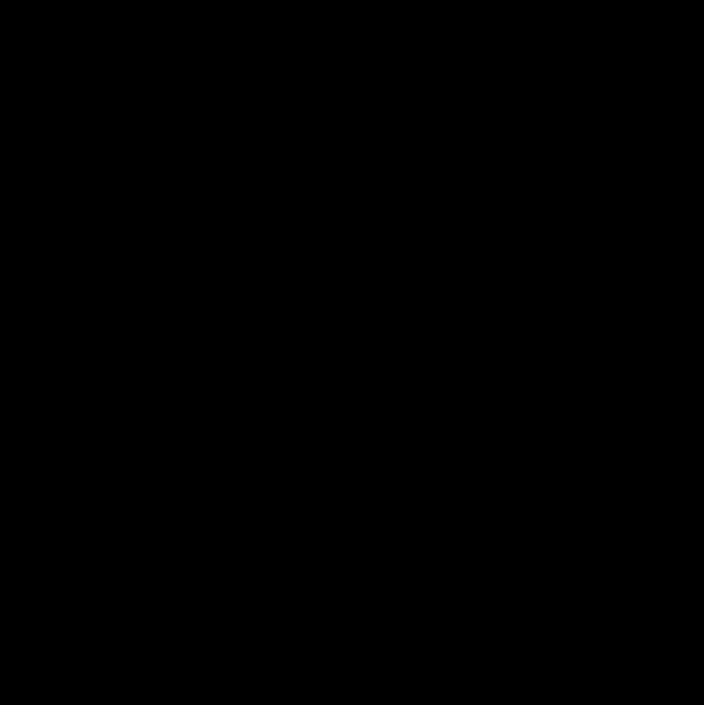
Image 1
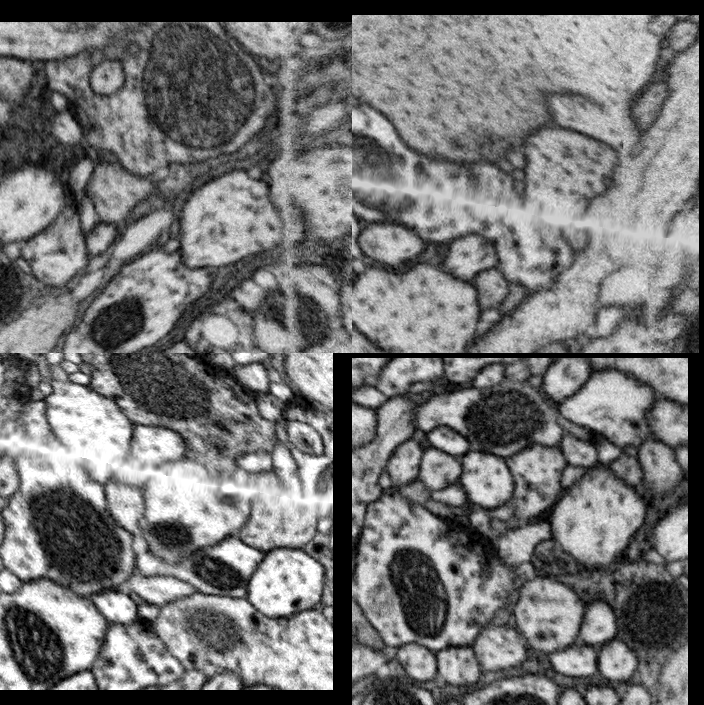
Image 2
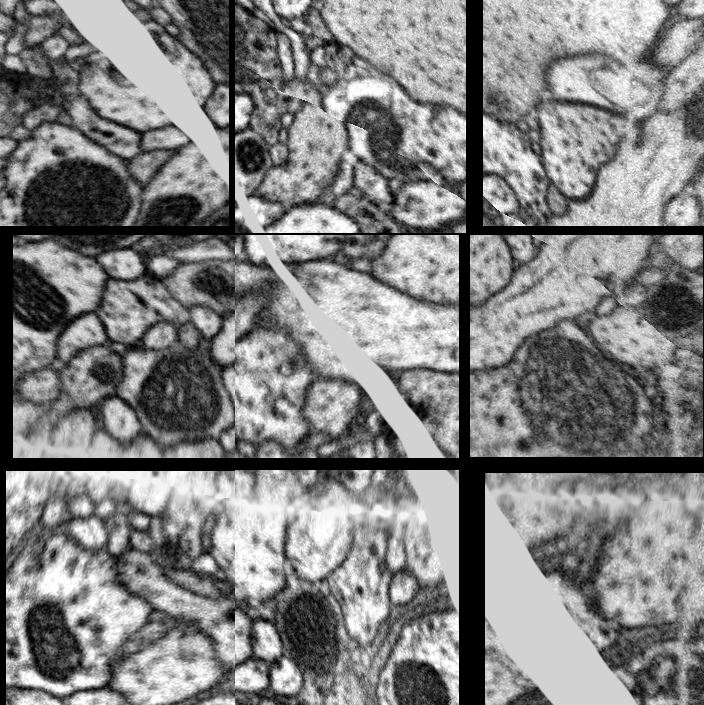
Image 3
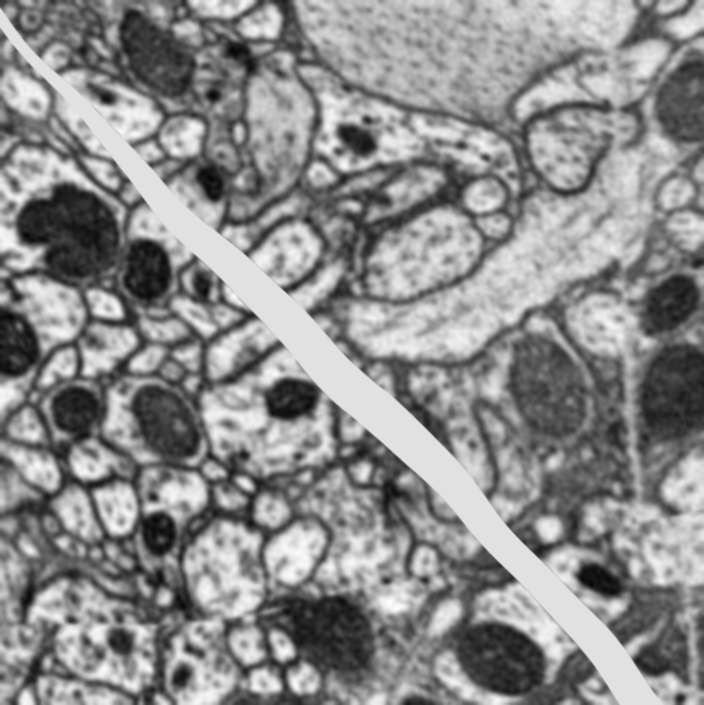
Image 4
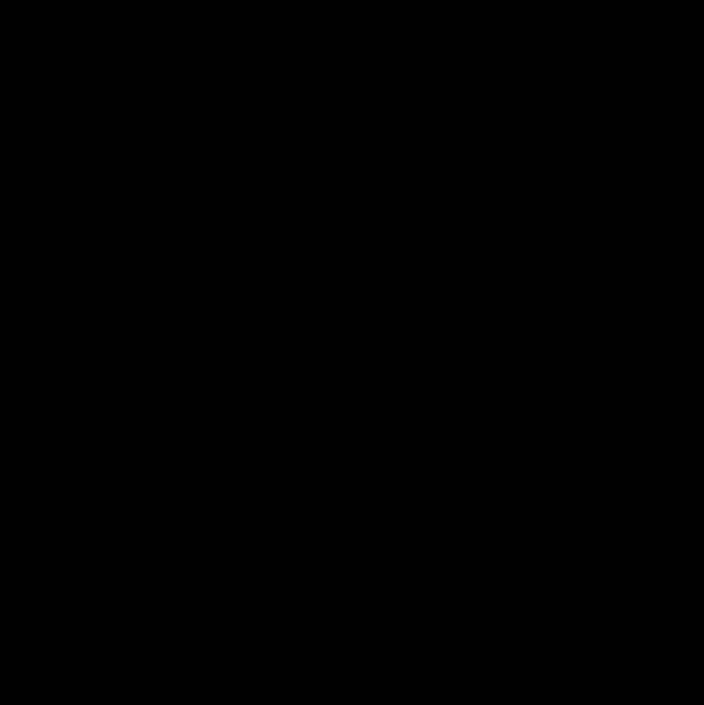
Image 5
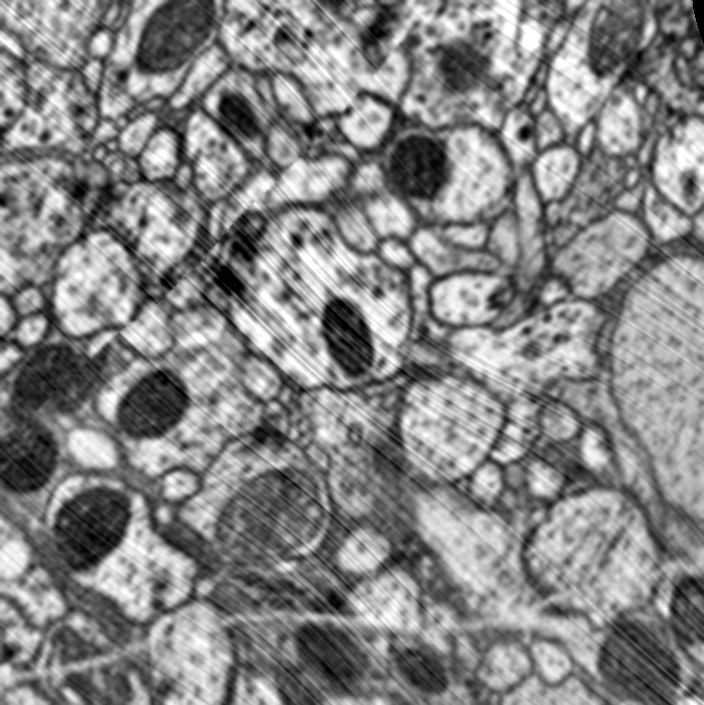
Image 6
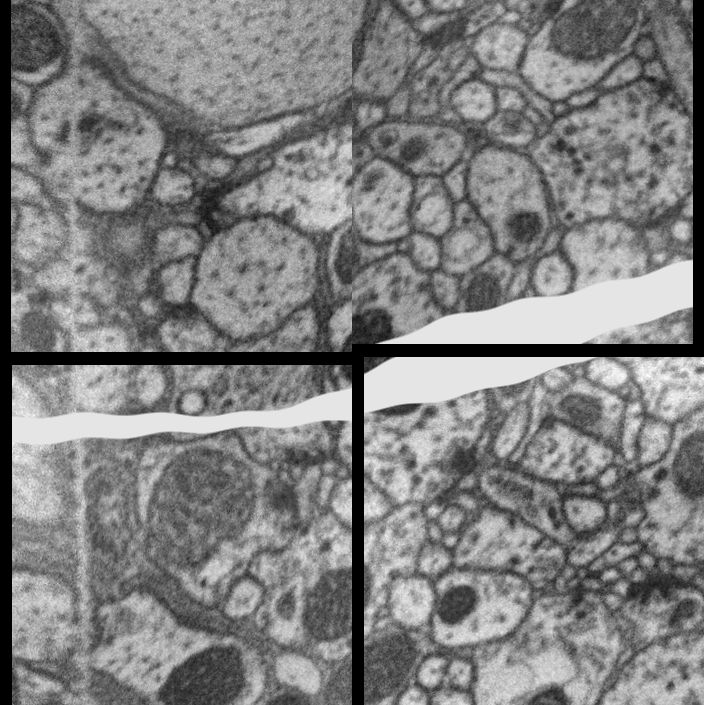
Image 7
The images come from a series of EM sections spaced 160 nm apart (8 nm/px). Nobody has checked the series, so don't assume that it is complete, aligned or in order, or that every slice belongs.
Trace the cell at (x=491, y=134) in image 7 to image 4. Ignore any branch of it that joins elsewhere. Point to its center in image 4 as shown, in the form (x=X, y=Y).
(x=106, y=173)

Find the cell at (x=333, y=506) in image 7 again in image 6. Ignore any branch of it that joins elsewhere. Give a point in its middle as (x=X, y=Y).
(x=262, y=380)

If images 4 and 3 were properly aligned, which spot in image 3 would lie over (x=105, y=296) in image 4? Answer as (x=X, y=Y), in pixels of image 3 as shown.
(x=128, y=263)

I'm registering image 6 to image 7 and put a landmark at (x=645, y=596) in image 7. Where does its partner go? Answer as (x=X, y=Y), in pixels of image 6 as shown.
(x=67, y=117)

